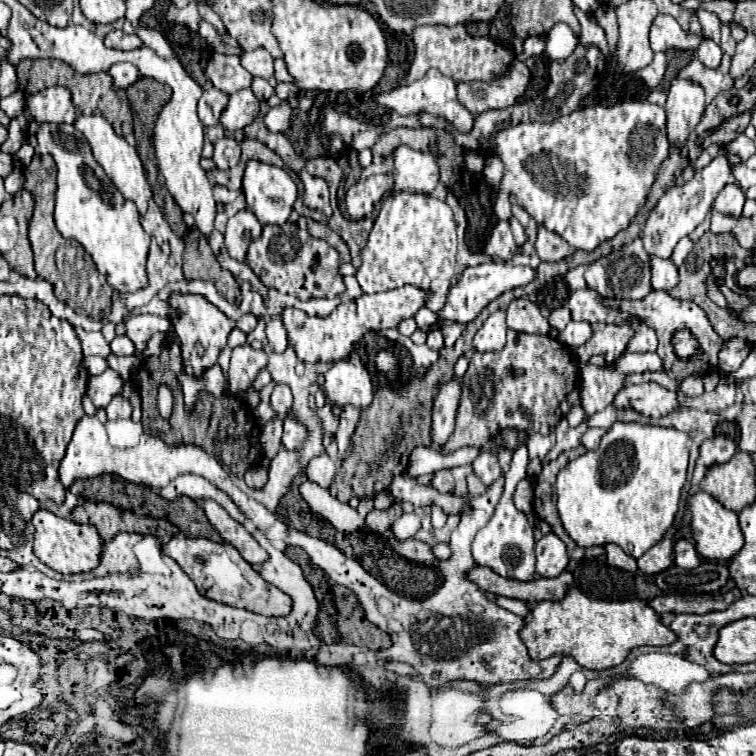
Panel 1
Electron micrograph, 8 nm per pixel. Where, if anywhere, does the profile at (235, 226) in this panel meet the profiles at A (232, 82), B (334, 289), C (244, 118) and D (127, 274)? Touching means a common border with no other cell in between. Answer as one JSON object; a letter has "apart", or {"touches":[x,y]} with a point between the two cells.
{"A":"apart","B":{"touches":[252,242]},"C":"apart","D":"apart"}

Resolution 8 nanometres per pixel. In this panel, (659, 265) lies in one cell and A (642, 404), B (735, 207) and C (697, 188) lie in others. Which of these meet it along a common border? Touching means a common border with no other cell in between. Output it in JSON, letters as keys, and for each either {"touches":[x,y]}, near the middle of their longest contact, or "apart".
{"A":"apart","B":"apart","C":{"touches":[660,256]}}

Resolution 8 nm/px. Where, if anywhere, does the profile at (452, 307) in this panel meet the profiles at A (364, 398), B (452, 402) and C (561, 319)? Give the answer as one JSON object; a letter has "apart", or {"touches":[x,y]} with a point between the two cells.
{"A":"apart","B":"apart","C":"apart"}

